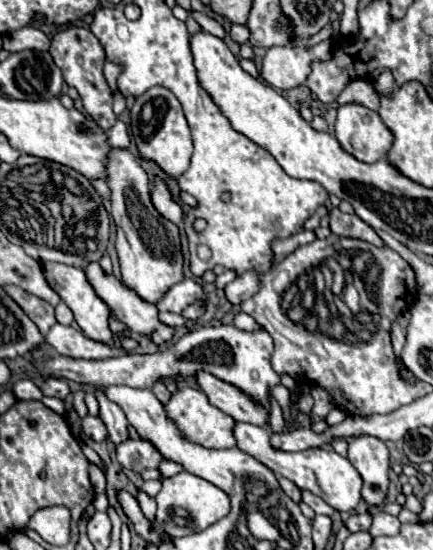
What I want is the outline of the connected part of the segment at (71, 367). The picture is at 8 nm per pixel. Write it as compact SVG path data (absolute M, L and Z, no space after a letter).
M201 326L185 336L181 336L173 346L169 346L163 352L153 354L121 354L117 358L107 360L75 360L61 354L51 356L49 360L37 364L39 372L43 376L57 376L75 380L79 384L91 384L97 388L107 388L113 384L125 384L131 388L151 388L161 378L191 378L197 370L205 370L239 390L247 392L257 402L269 406L267 394L275 384L279 384L279 374L271 368L271 352L273 352L273 340L267 332L243 332L235 326Z

